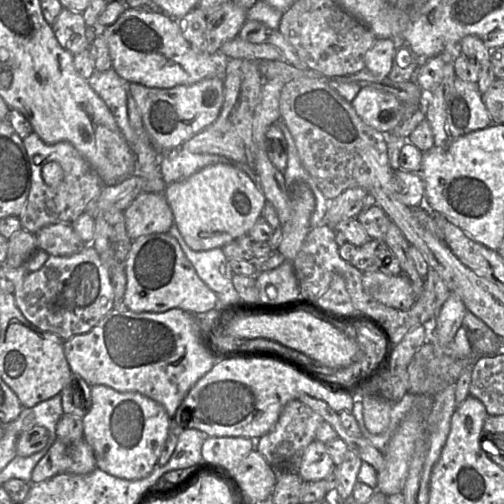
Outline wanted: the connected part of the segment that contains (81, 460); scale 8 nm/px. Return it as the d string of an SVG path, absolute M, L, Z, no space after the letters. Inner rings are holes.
M56 438L33 469L30 483L40 483L63 473L88 474L96 468L93 450L84 439L69 441Z

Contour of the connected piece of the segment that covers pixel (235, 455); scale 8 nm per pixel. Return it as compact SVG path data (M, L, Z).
M208 437L202 446L204 461L214 462L234 471L253 450L252 439L244 437Z

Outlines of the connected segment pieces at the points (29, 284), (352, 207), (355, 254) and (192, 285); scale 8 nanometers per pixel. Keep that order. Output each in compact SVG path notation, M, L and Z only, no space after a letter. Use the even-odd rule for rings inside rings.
M92 244L71 256L50 255L44 265L25 275L21 287L13 293L23 316L37 328L58 335L63 341L77 334L89 332L104 316L115 308L115 295L110 272L102 263Z
M361 187L348 188L335 199L330 201L324 217L324 224L332 229L346 219L355 219L363 209L364 200L368 193Z
M371 239L361 246L350 242L339 248L339 255L360 271L382 271L387 274L402 274L398 259L383 240Z
M167 233L141 236L133 240L126 264L126 288L122 305L135 313L181 309L191 314L215 309L216 294L199 278L178 241Z

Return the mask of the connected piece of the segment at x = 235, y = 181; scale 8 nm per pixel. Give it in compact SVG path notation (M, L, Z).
M213 164L204 167L185 180L166 185L163 192L172 213L173 223L178 228L186 244L194 251L223 248L227 243L242 235L247 235L267 202L261 186L257 187L241 169L227 164Z

